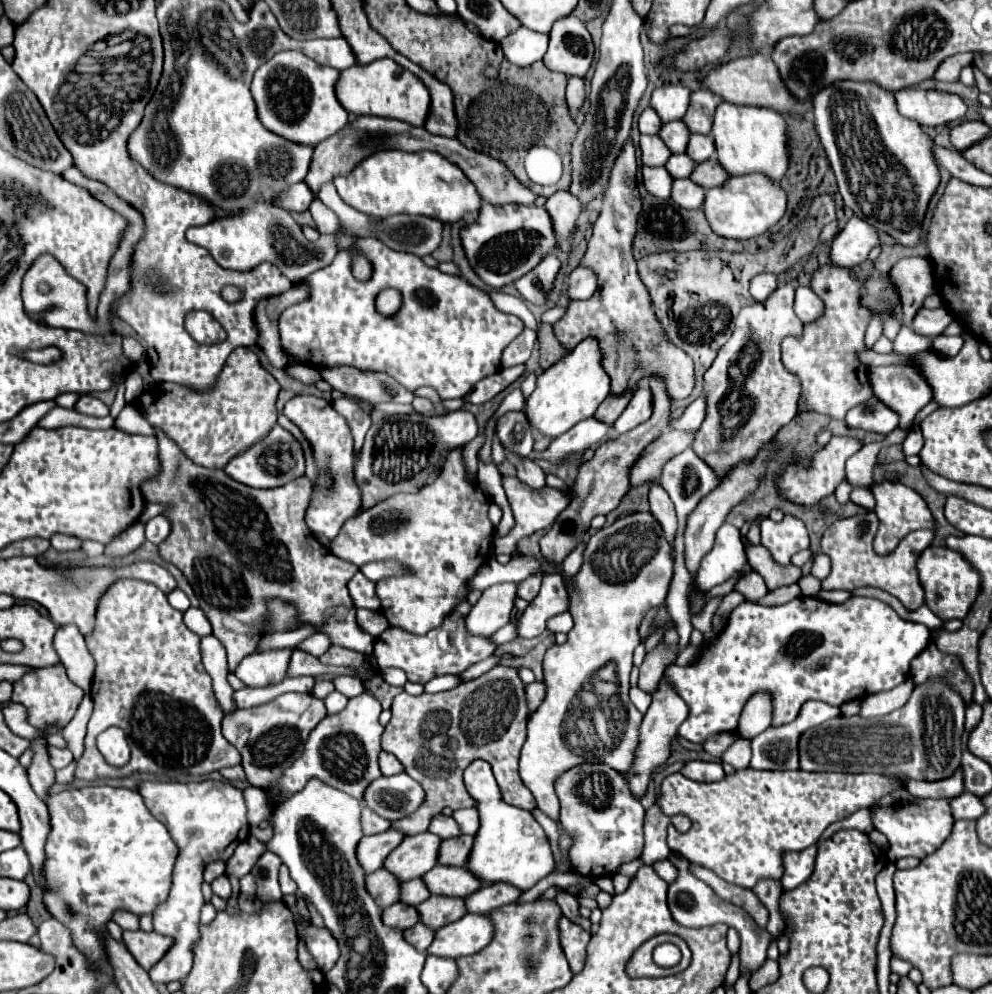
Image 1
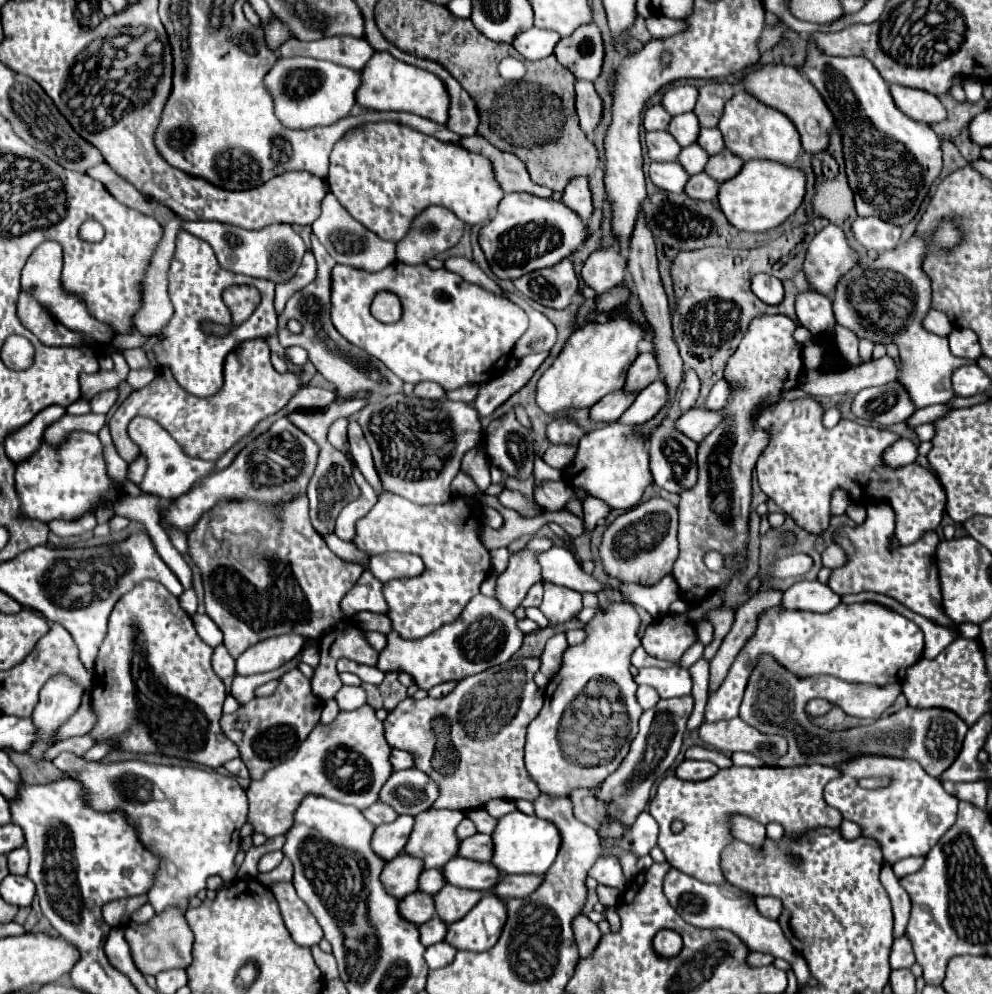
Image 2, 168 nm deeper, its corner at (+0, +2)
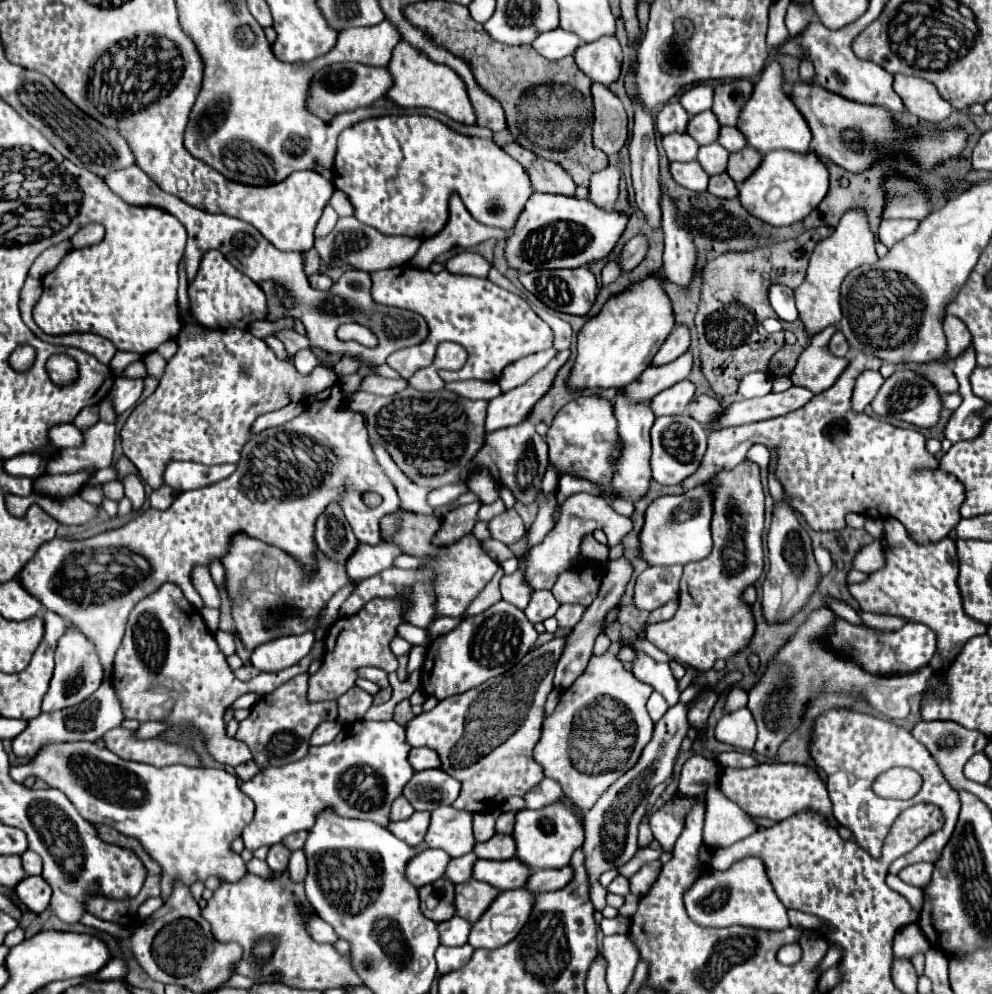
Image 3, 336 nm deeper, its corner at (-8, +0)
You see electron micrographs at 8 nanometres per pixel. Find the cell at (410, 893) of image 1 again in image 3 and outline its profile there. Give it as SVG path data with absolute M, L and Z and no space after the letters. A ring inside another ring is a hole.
M474 852L470 854L464 854L462 858L452 858L448 868L446 868L446 874L444 878L452 880L454 884L460 884L460 882L468 882L472 878L472 866L474 862L478 860L478 856Z

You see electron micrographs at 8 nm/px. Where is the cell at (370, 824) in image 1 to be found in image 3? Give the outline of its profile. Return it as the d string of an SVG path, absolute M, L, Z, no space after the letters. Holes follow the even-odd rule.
M400 796L400 798L396 798L394 804L392 804L390 818L392 818L392 820L406 820L406 818L412 816L412 812L414 812L412 804L410 804L404 796Z

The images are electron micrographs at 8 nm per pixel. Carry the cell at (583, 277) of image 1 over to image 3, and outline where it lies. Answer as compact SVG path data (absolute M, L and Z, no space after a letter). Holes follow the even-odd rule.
M638 234L634 236L622 250L620 254L620 260L622 260L622 270L632 270L634 266L638 266L644 256L648 252L648 238L644 234Z

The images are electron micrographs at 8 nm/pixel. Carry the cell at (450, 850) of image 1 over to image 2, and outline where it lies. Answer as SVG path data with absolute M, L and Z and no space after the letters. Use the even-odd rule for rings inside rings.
M474 834L460 842L458 856L476 862L488 862L492 858L492 838L488 834Z

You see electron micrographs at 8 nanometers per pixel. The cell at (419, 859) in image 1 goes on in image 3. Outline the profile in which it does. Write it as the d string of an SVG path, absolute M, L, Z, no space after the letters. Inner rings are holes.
M440 806L432 812L424 842L428 848L440 848L452 858L472 852L476 844L472 834L472 814L456 810L454 806Z

